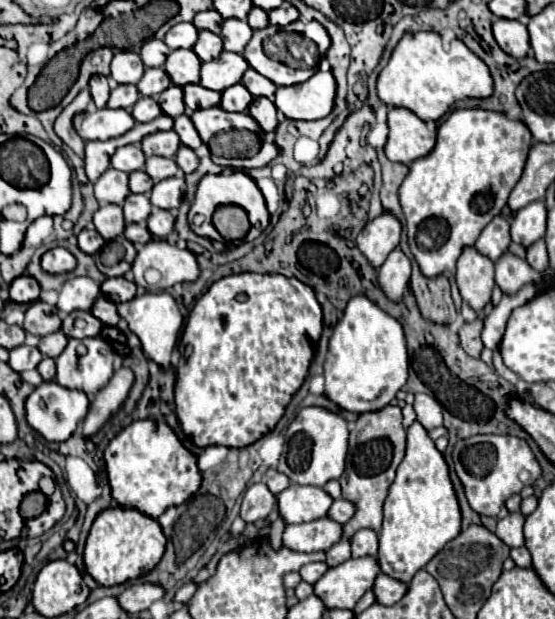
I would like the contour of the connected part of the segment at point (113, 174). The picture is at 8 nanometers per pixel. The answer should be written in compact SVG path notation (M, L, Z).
M106 169L100 179L94 183L94 195L100 205L116 203L122 205L124 199L130 195L128 189L128 175L118 169Z

